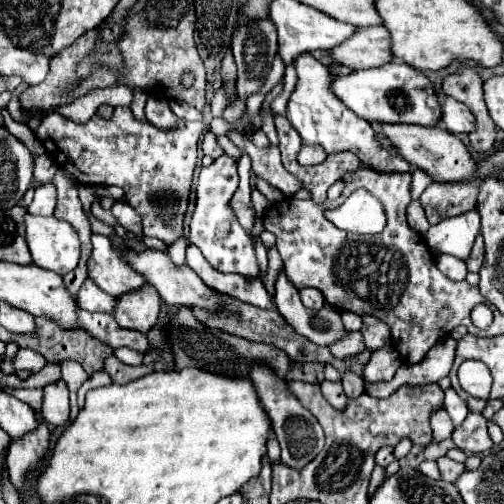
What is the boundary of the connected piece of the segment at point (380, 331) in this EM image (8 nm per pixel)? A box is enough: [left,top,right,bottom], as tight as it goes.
[362,315,390,349]

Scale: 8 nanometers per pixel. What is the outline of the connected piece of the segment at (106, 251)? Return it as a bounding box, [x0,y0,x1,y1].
[88,235,146,297]

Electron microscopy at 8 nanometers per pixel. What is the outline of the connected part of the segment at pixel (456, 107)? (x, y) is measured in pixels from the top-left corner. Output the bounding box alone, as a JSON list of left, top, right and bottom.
[438,95,474,133]

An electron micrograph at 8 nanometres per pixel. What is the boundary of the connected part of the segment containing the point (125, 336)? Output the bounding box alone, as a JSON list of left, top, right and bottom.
[76,309,148,351]

